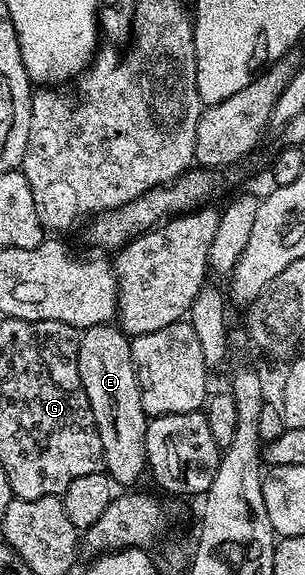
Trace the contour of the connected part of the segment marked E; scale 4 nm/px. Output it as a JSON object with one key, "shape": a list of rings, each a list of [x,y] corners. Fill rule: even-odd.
{"shape":[[[112,322],[85,328],[80,336],[78,366],[84,393],[94,410],[96,429],[102,438],[104,468],[117,485],[132,484],[146,472],[146,430],[150,419],[142,406],[132,341]]]}

